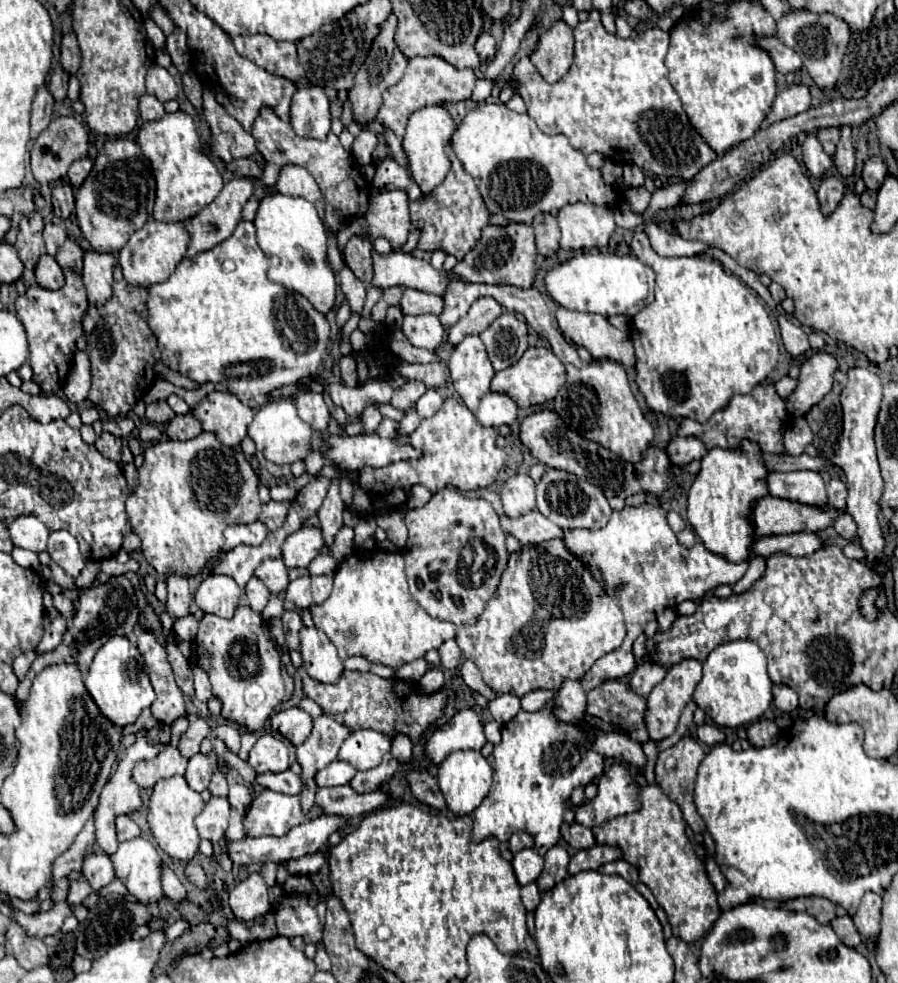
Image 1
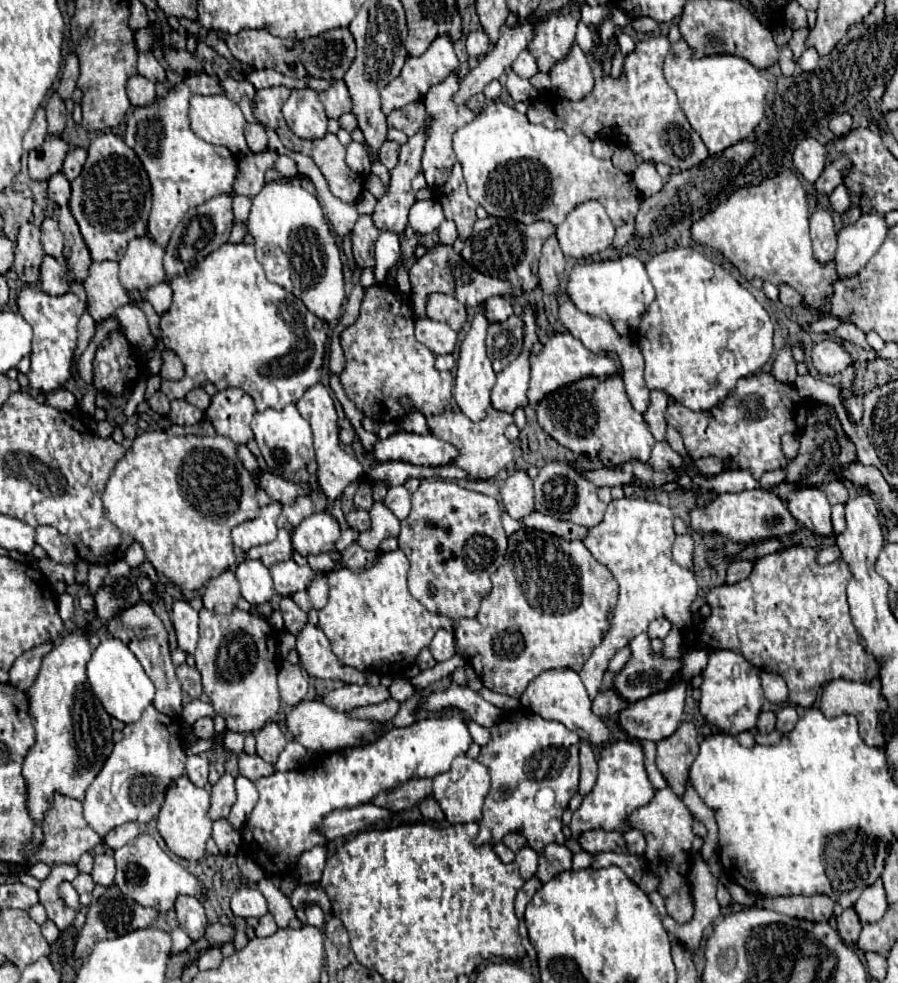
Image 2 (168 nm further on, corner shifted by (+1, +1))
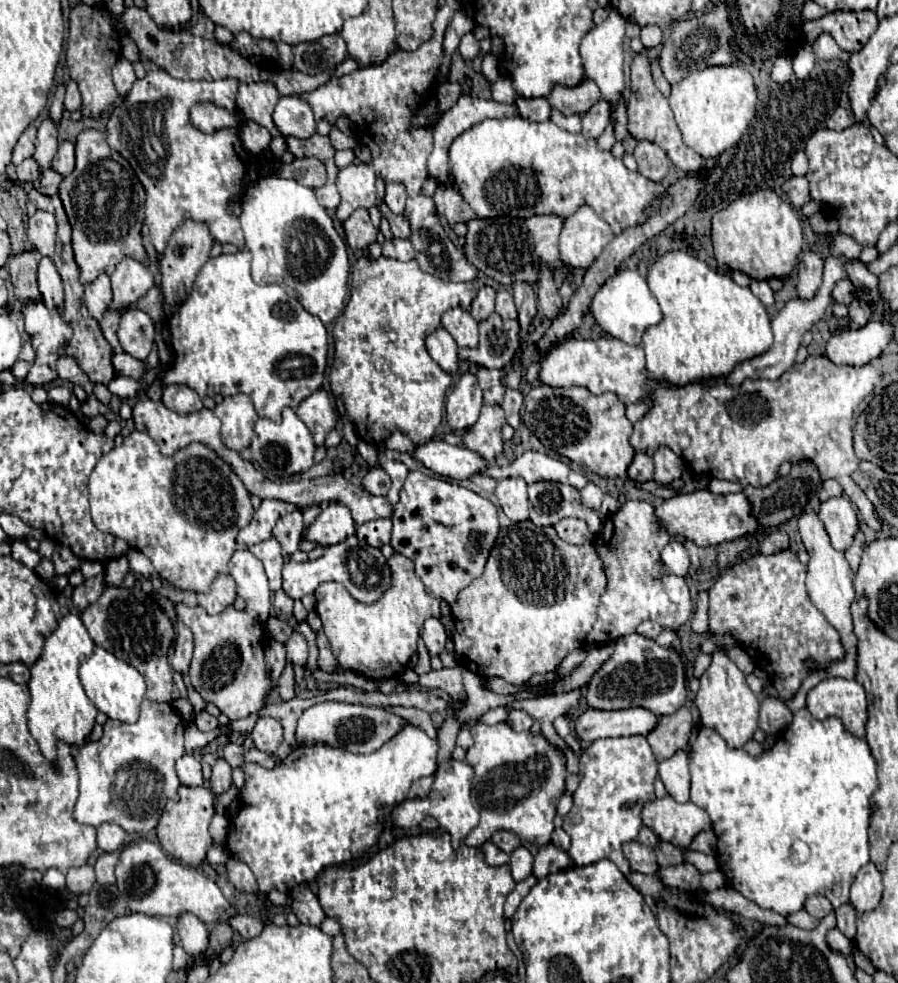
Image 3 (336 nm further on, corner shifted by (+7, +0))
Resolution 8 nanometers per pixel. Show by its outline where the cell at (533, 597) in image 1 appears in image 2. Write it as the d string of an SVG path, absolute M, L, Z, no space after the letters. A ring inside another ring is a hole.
M521 528L509 536L505 562L491 576L491 592L483 596L475 618L461 618L455 632L459 654L473 666L483 686L519 698L523 688L541 672L553 668L581 670L591 648L603 640L611 612L615 610L619 586L613 574L593 558L581 540L567 542L555 534L535 528Z

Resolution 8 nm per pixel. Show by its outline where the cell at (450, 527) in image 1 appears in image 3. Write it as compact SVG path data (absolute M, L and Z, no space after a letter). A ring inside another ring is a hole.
M421 471L407 475L399 497L393 513L391 547L413 561L415 573L421 577L425 589L429 589L429 595L449 605L457 603L457 593L481 577L497 539L499 523L495 505L465 487L429 477Z

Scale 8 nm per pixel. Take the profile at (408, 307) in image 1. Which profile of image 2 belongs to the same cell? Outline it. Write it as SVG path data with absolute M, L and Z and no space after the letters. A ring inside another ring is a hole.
M431 294L427 298L427 318L449 324L459 332L467 322L467 308L447 294Z

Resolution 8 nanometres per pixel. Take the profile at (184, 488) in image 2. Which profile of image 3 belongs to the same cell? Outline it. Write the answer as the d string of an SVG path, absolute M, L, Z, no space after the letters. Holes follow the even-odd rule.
M141 431L127 435L119 447L111 449L95 465L89 477L89 503L97 529L115 535L145 553L155 571L173 587L197 593L207 593L211 581L219 573L229 573L229 559L235 551L237 531L253 519L249 491L217 451L203 443L191 443L175 455L165 457L157 449L157 443Z

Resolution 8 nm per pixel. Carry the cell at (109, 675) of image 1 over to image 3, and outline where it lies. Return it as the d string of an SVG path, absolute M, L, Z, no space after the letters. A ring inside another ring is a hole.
M95 647L93 655L81 665L79 679L83 683L87 697L109 719L117 719L117 721L123 721L123 723L137 721L139 705L145 697L145 677L135 667L117 659L113 653L105 651L103 647Z

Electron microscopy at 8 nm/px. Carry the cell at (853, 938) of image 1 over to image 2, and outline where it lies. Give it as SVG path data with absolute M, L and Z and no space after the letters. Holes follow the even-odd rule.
M853 908L843 910L843 914L837 918L837 930L839 930L839 936L843 938L843 942L847 942L847 944L857 942L859 932L861 932L861 922Z

